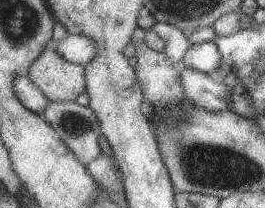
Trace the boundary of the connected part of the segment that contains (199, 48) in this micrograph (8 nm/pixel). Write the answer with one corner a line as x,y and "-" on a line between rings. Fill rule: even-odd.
214,41
192,45
186,52
182,64
210,75
215,74
219,68
225,67
221,49

